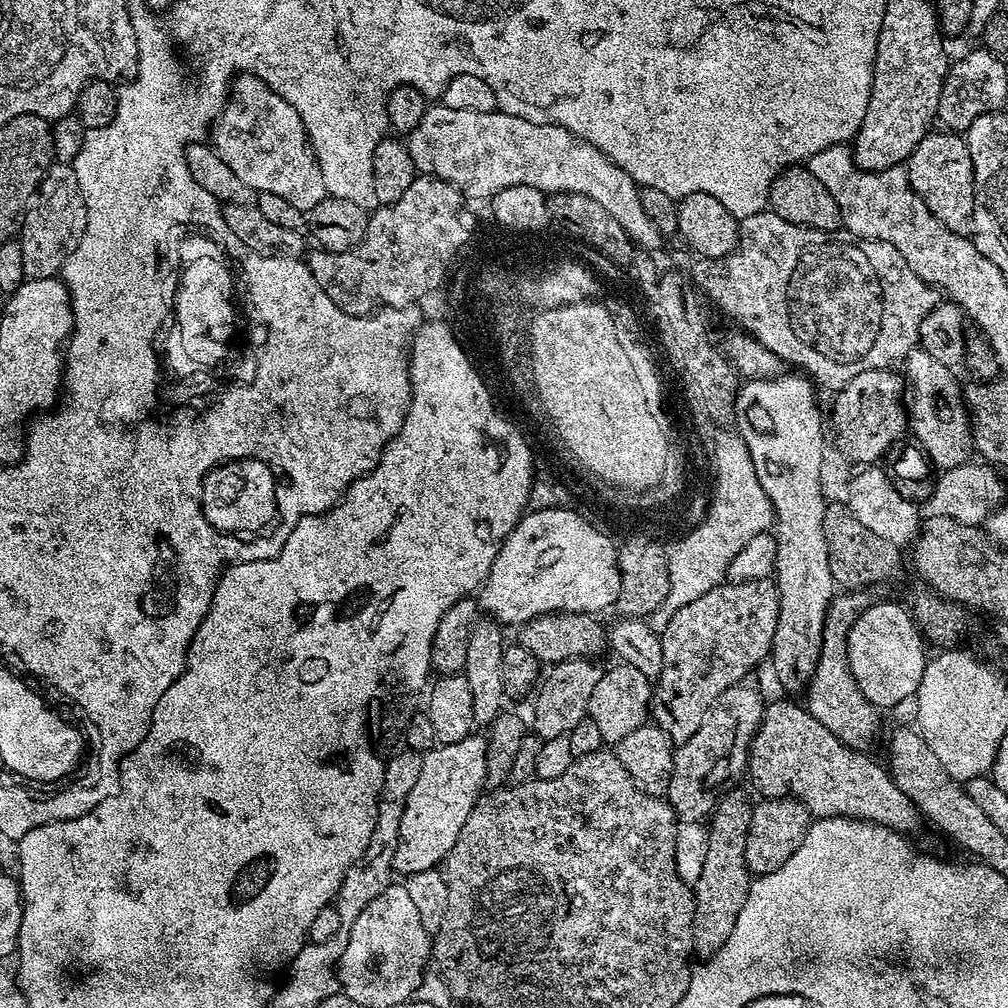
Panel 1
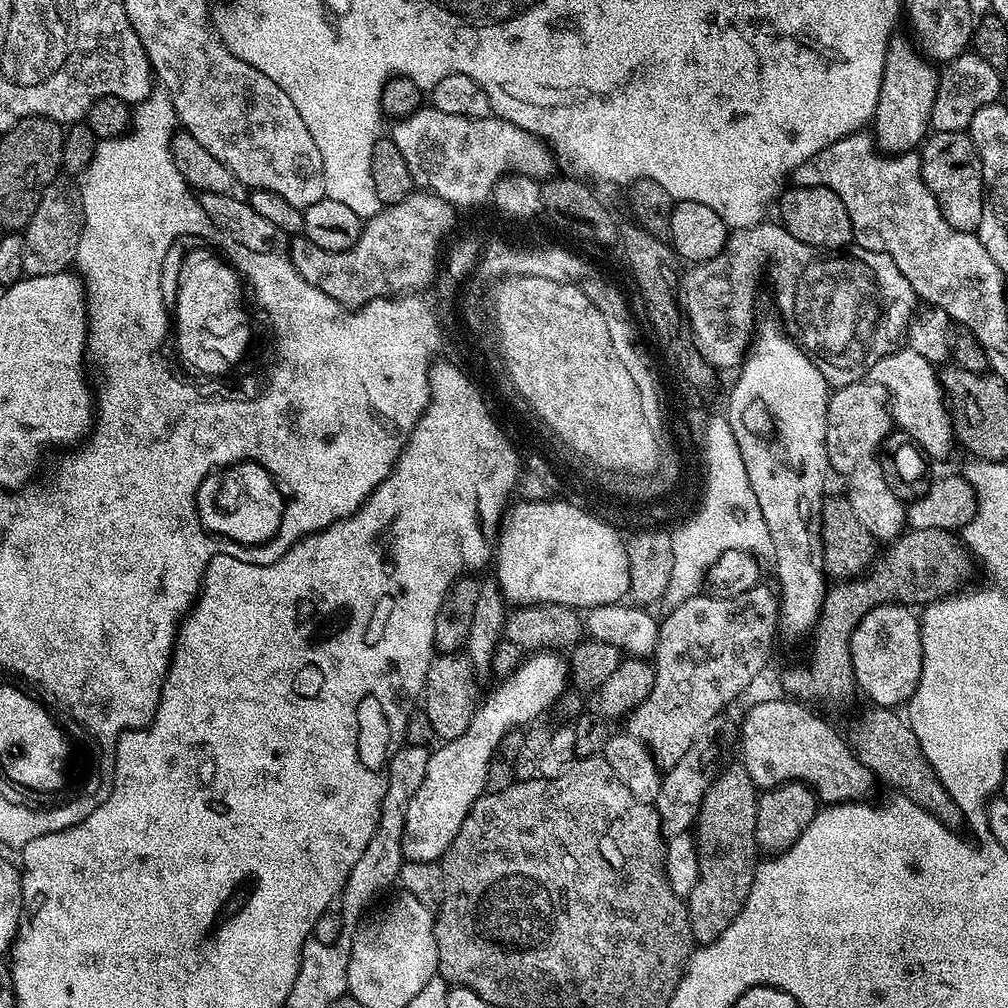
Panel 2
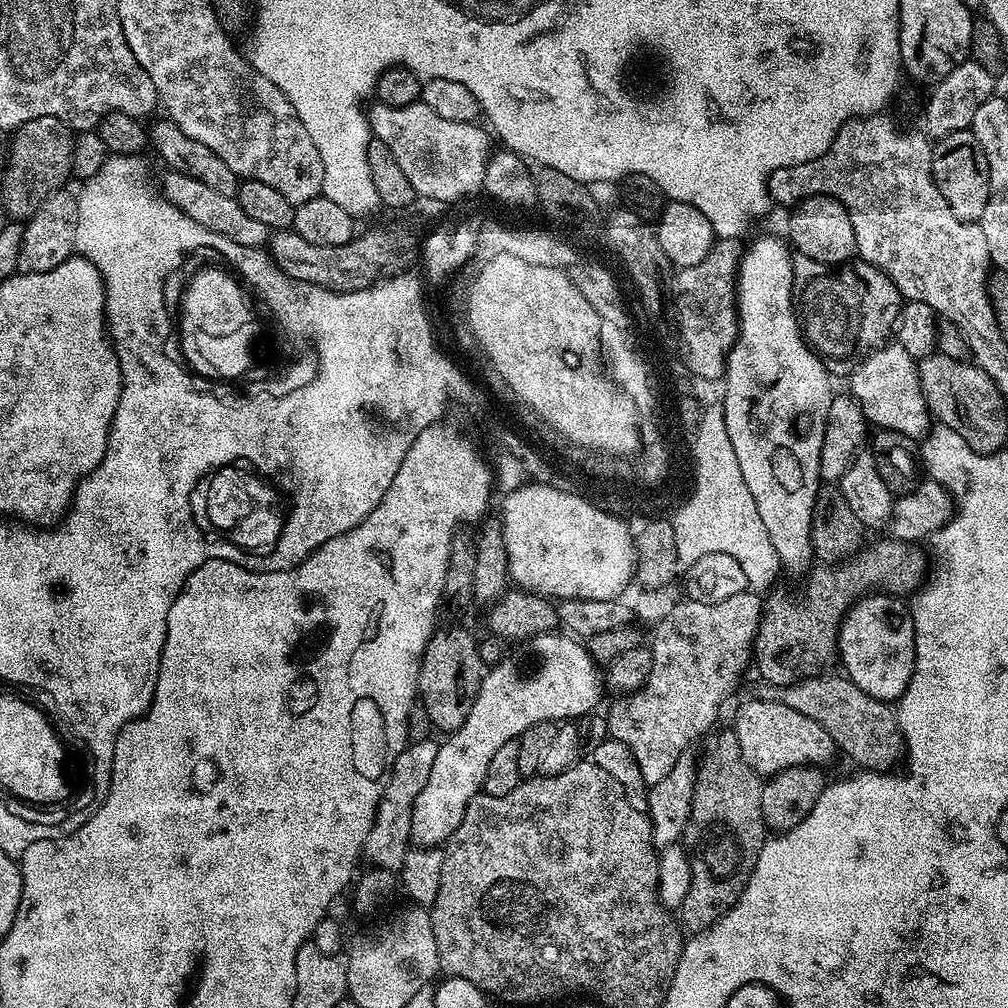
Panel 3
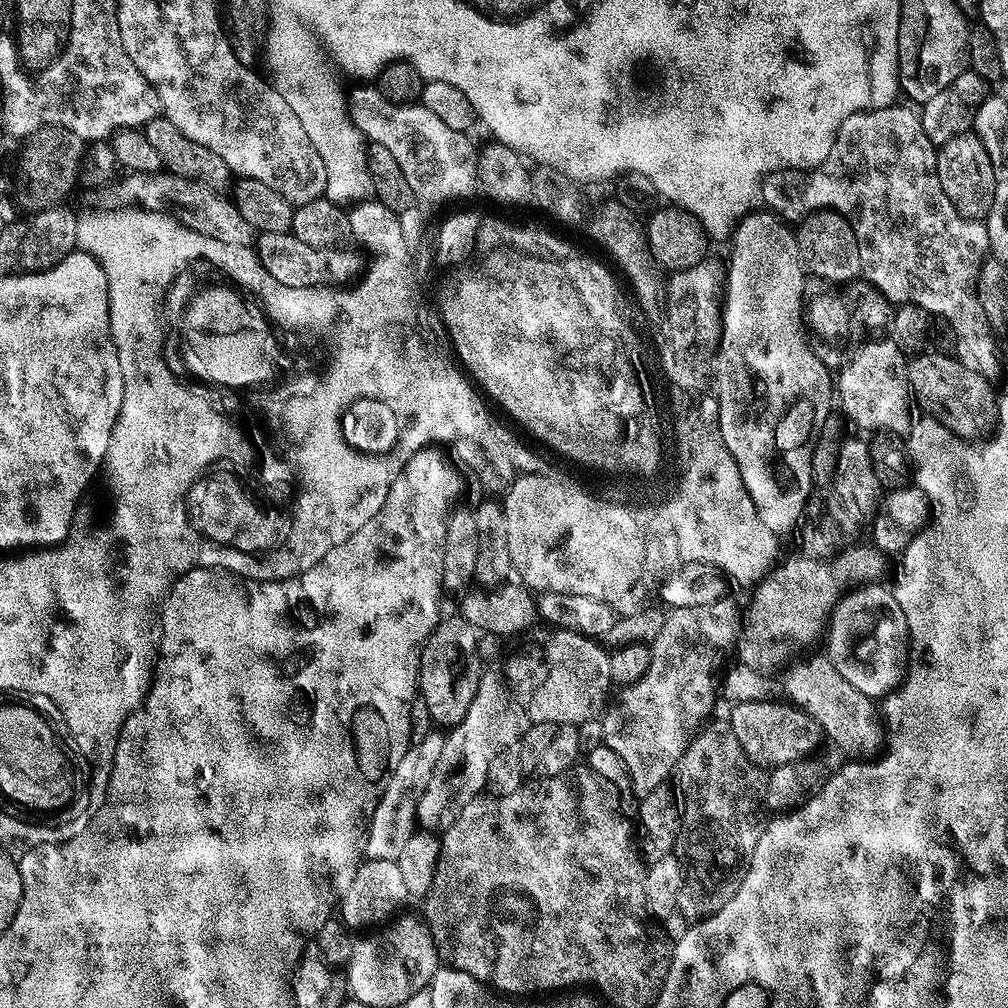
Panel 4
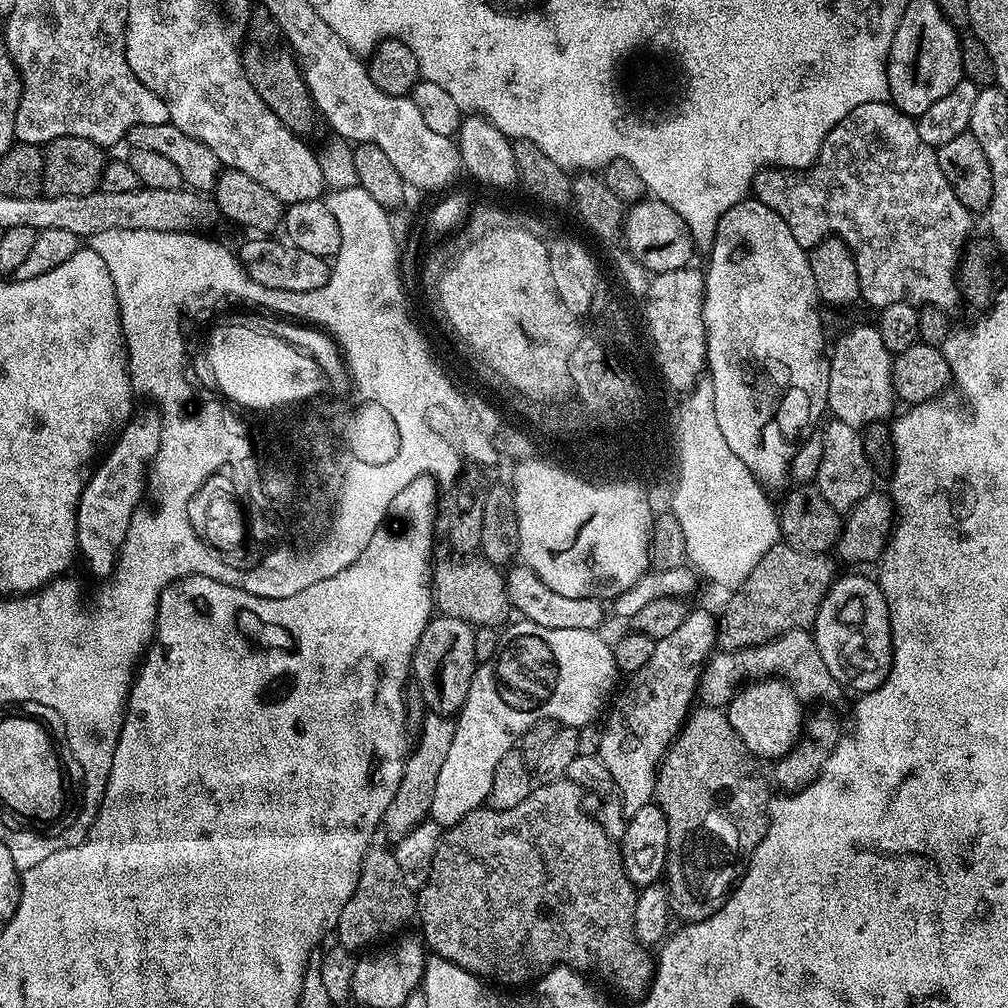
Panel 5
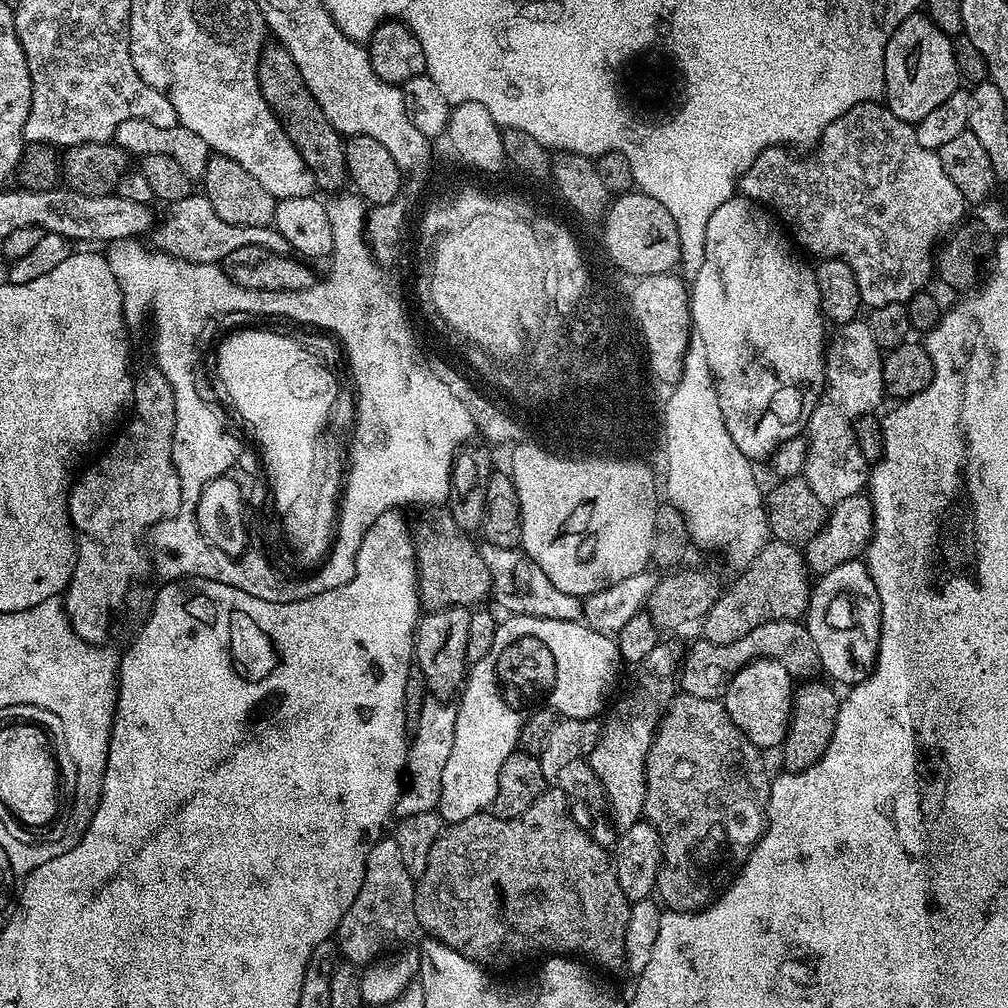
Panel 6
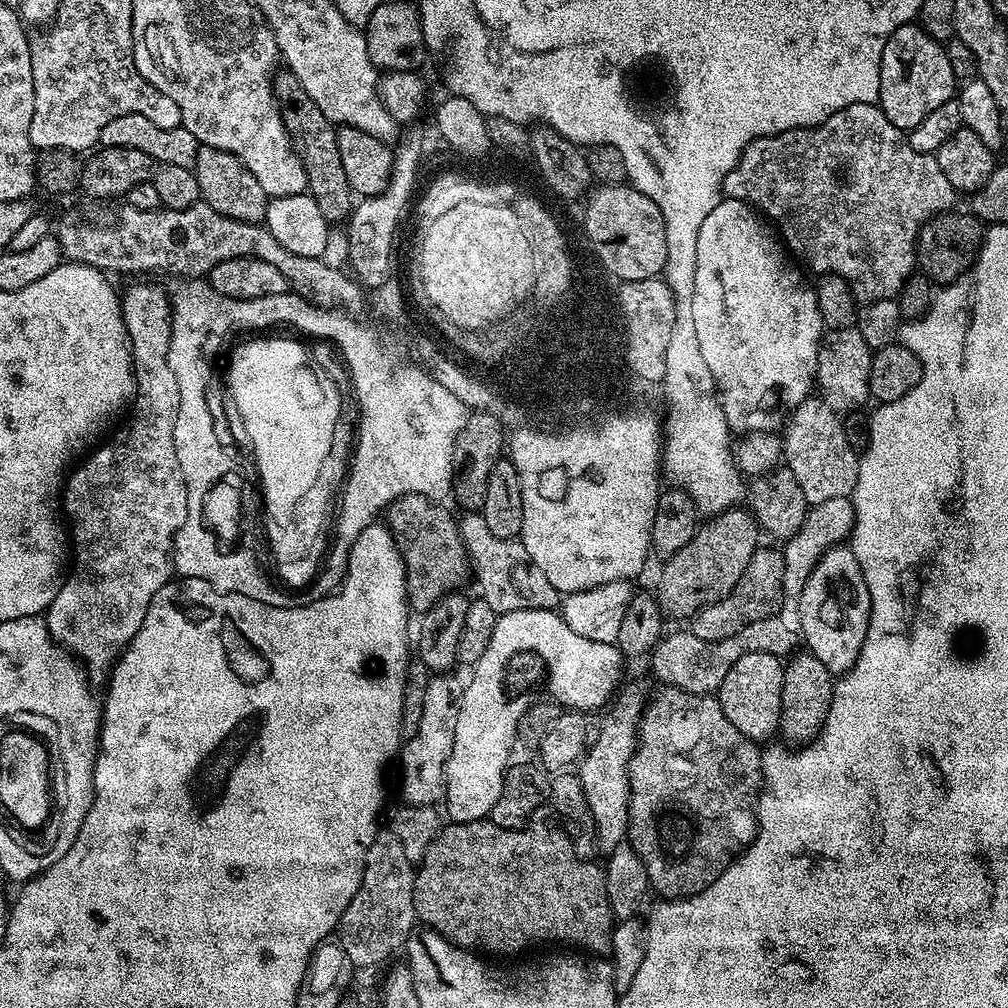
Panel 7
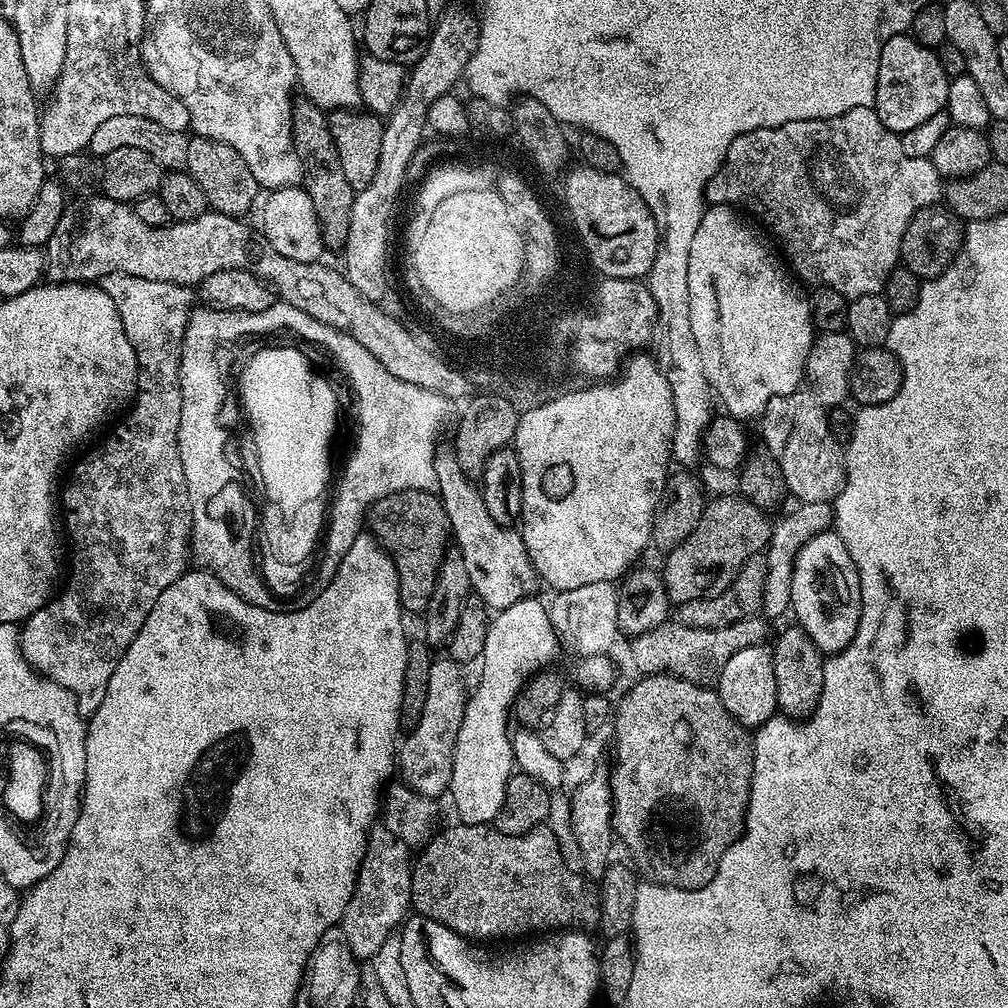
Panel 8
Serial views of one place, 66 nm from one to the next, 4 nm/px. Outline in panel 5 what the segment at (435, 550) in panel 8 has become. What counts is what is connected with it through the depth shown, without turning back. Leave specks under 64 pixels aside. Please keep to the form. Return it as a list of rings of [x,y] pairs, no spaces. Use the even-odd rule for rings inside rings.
[[[480,554],[449,555],[441,560],[439,557],[432,566],[432,602],[435,611],[442,616],[467,620],[473,626],[503,625],[510,605],[501,569]]]

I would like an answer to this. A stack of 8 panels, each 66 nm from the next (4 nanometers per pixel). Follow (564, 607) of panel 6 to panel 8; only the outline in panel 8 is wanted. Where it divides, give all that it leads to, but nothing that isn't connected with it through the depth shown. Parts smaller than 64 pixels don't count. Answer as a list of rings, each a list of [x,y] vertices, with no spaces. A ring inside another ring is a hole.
[[[452,450],[437,451],[435,470],[436,488],[446,510],[450,536],[454,541],[455,551],[460,553],[460,560],[466,566],[466,574],[472,583],[471,591],[482,598],[484,607],[489,610],[499,610],[519,600],[529,599],[535,593],[532,591],[535,590],[536,584],[538,585],[538,577],[521,533],[515,527],[499,524],[494,522],[494,518],[490,518],[489,512],[486,511],[483,491],[477,487],[471,477],[462,472],[458,458]]]

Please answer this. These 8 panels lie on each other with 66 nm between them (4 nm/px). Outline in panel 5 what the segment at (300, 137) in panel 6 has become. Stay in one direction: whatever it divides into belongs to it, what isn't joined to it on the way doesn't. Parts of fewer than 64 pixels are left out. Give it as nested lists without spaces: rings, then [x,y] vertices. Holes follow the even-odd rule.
[[[267,14],[253,15],[250,27],[240,49],[240,61],[250,78],[250,86],[258,90],[258,98],[278,114],[278,118],[294,135],[308,138],[318,124],[316,104],[312,101],[310,90],[304,81],[303,71],[287,43],[280,35],[280,28]]]

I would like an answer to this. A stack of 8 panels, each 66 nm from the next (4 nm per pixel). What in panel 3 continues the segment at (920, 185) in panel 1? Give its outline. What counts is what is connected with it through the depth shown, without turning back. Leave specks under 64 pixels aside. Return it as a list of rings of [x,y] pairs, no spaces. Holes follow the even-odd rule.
[[[971,130],[951,132],[933,143],[932,181],[942,190],[942,198],[946,198],[959,220],[978,222],[982,219],[988,201],[990,174],[986,154],[982,154],[982,146],[978,146],[978,138],[974,138]]]

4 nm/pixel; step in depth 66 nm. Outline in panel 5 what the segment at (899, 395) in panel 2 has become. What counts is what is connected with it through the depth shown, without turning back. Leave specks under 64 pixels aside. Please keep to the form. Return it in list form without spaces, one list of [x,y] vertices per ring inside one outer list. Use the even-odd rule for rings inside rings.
[[[875,325],[854,326],[837,340],[830,350],[828,383],[828,408],[835,419],[860,430],[868,423],[889,417],[887,415],[896,404],[891,357]]]

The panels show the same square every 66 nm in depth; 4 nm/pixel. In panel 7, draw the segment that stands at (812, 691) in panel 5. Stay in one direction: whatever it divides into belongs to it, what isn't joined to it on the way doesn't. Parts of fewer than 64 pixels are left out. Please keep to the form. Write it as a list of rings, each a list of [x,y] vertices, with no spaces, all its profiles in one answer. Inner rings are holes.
[[[775,614],[762,621],[752,621],[744,629],[738,630],[733,637],[724,641],[703,641],[691,630],[676,632],[673,636],[665,635],[650,653],[652,672],[664,686],[680,688],[684,692],[699,696],[719,693],[726,674],[730,674],[730,666],[738,662],[742,654],[765,652],[784,658],[797,651],[797,629],[793,625],[792,629],[781,616]]]

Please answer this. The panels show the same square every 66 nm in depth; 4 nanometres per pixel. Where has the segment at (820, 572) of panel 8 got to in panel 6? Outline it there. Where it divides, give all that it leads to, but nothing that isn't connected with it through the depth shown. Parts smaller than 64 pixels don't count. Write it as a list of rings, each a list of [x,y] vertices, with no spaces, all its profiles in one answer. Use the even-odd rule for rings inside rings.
[[[860,558],[842,562],[834,569],[821,575],[816,581],[811,585],[806,627],[808,636],[812,639],[812,644],[820,659],[820,667],[825,673],[828,671],[833,676],[831,679],[837,685],[861,684],[868,677],[876,662],[876,651],[880,645],[880,599],[878,598],[878,590],[874,590],[874,582],[868,573],[868,565]]]

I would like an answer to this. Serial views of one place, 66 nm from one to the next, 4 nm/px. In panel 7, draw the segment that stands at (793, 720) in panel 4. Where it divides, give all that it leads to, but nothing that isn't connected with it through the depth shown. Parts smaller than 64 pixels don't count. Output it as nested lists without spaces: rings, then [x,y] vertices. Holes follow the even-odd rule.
[[[751,652],[742,654],[738,662],[730,666],[730,674],[722,682],[718,699],[726,718],[746,734],[746,738],[764,742],[767,736],[776,736],[782,710],[782,682],[785,661],[774,654]]]

